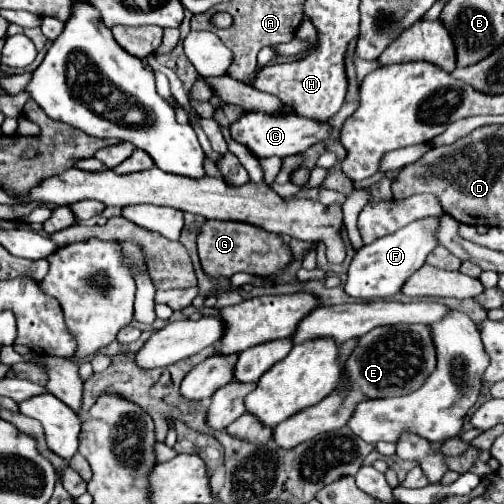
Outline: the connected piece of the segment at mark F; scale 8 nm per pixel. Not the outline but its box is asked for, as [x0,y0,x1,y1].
[345,219,437,301]

